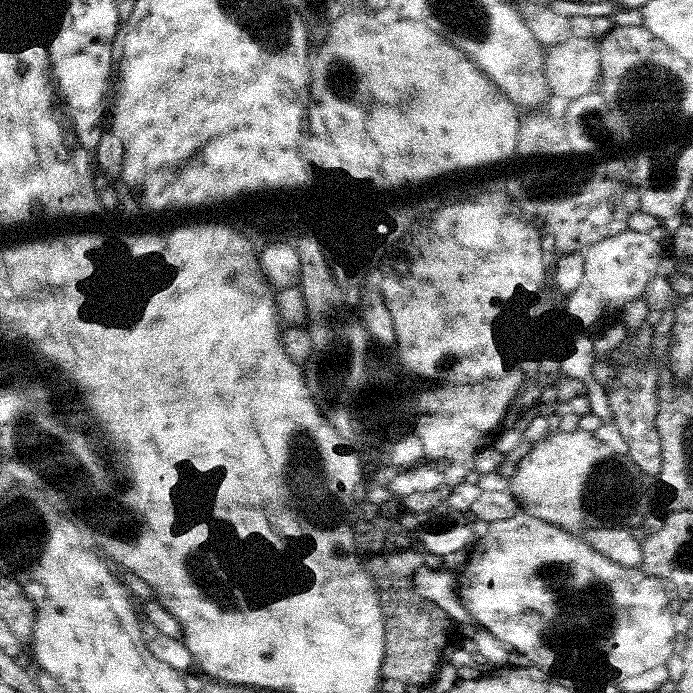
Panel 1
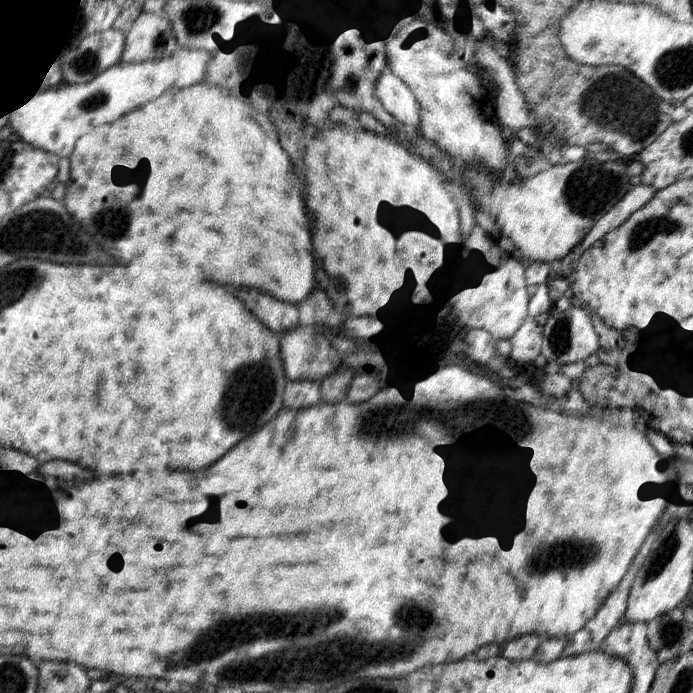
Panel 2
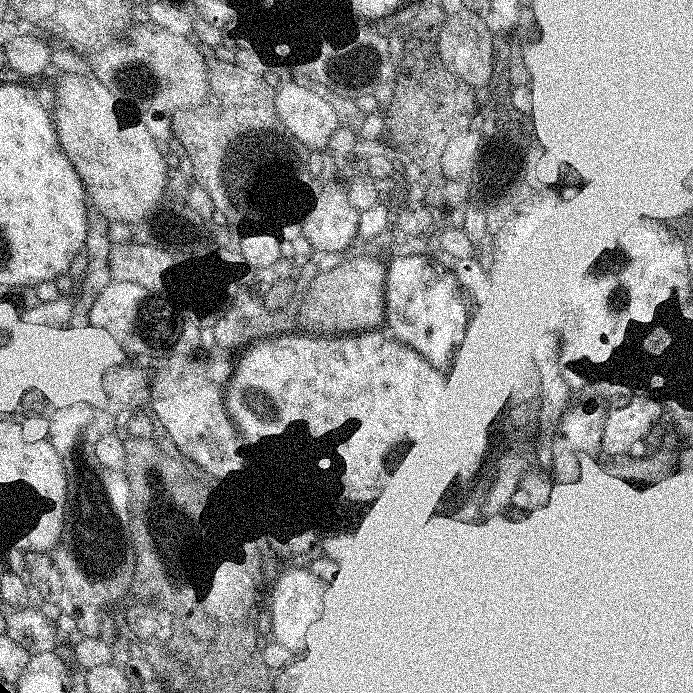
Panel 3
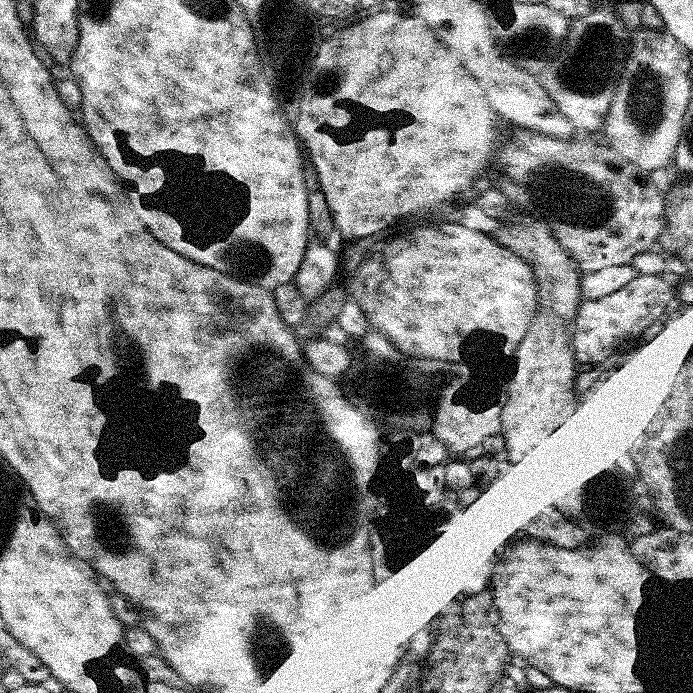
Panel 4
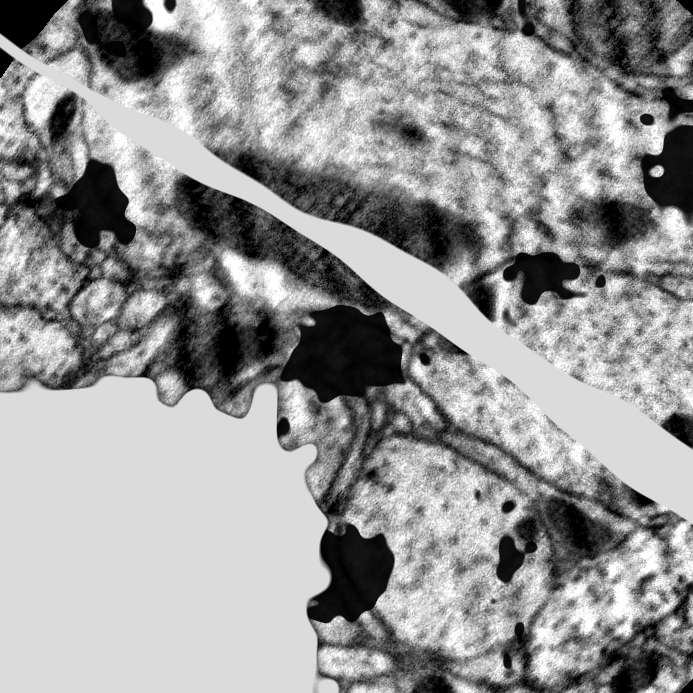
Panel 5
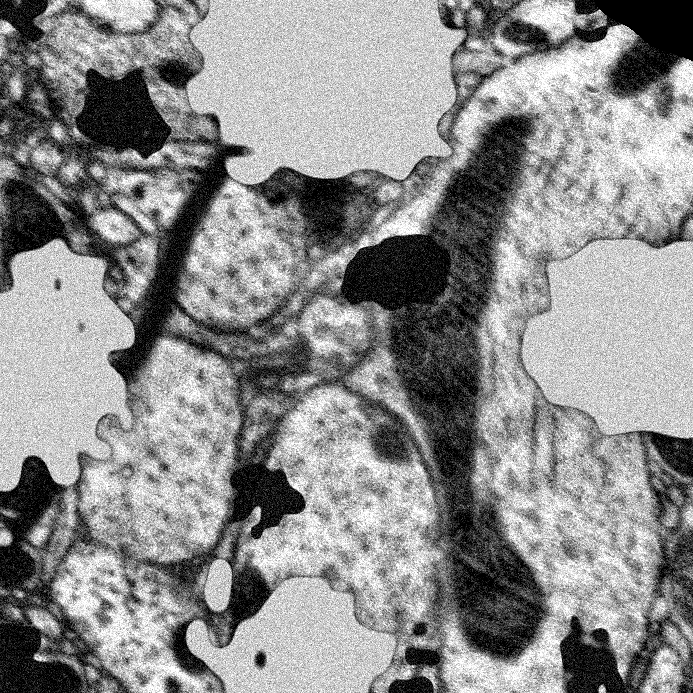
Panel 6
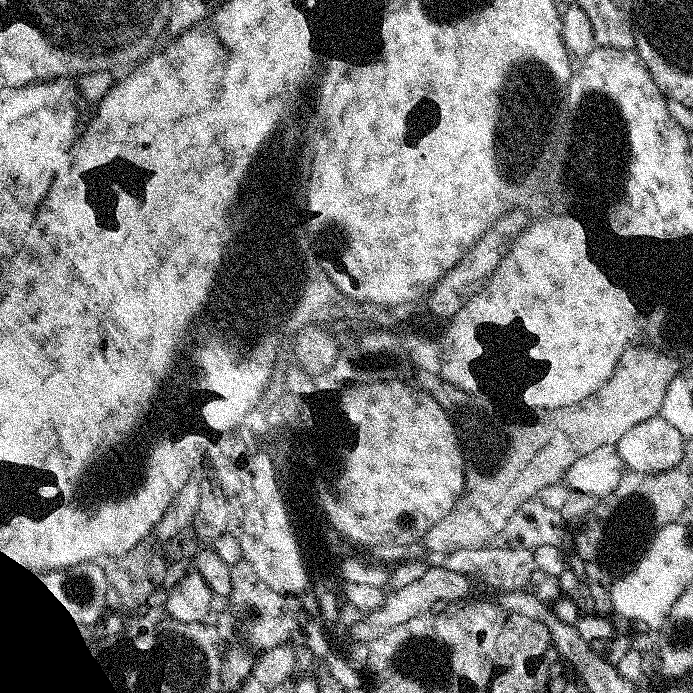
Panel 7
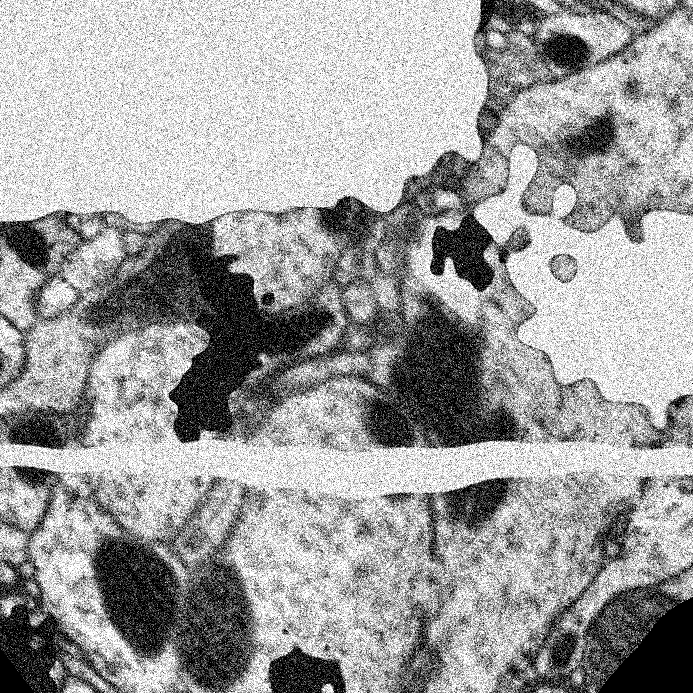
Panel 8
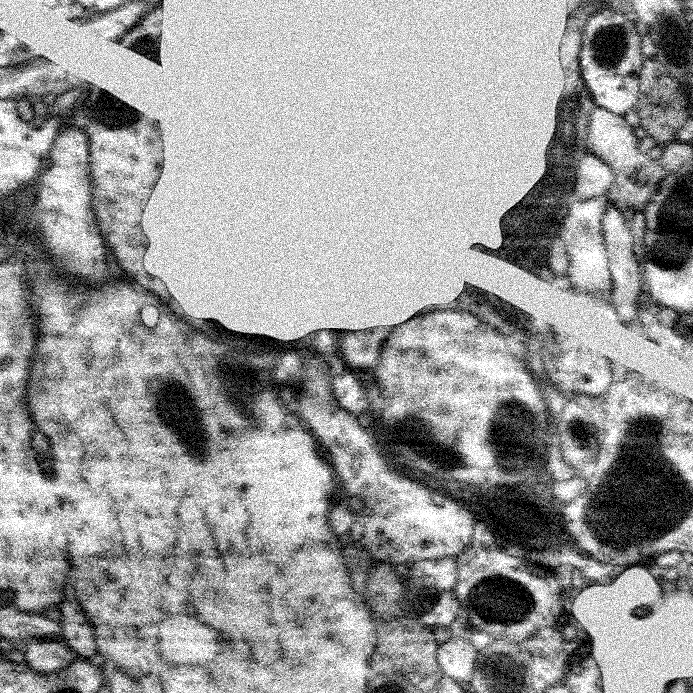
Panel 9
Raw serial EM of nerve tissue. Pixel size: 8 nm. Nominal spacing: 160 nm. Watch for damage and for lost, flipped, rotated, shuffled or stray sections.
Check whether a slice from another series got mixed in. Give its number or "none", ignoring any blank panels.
3

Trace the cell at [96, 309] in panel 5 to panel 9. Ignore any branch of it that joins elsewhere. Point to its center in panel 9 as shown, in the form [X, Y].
[457, 658]

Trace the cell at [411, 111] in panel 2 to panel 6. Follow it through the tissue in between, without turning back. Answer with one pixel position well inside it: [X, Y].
[115, 228]

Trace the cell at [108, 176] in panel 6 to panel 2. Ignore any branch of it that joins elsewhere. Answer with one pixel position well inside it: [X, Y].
[460, 121]

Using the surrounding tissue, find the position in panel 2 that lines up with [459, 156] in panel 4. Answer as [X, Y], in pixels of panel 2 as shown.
[247, 127]

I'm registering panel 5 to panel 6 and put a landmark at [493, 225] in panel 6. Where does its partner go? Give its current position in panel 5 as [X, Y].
[269, 160]

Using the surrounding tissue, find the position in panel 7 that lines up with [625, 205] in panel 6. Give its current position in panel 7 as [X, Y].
[39, 360]

